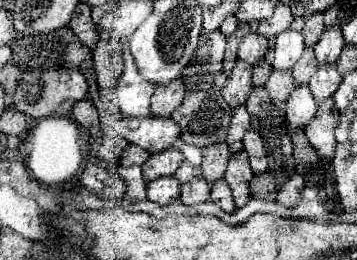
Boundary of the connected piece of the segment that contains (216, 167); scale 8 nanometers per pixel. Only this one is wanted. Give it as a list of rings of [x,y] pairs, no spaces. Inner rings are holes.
[[[222,141],[220,145],[212,145],[208,149],[202,149],[202,177],[208,183],[214,183],[218,179],[224,177],[226,171],[226,163],[230,159],[230,149],[228,145]]]

